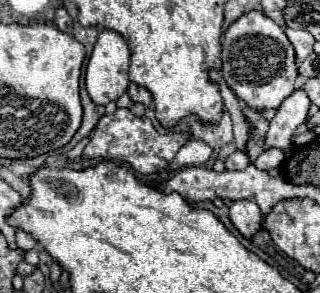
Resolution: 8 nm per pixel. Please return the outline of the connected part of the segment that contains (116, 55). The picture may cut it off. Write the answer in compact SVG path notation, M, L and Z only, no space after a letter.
M102 30L86 66L86 90L92 102L106 106L118 100L130 84L128 66L130 50L124 38L114 30Z

